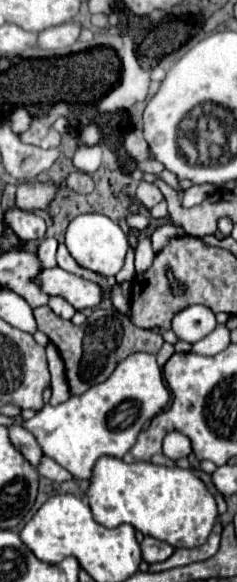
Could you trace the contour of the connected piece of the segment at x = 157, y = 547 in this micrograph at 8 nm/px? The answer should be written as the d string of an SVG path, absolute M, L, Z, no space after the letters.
M145 538L141 542L141 552L143 552L143 560L149 564L155 562L163 562L173 554L173 548L167 542L161 542L157 538Z

